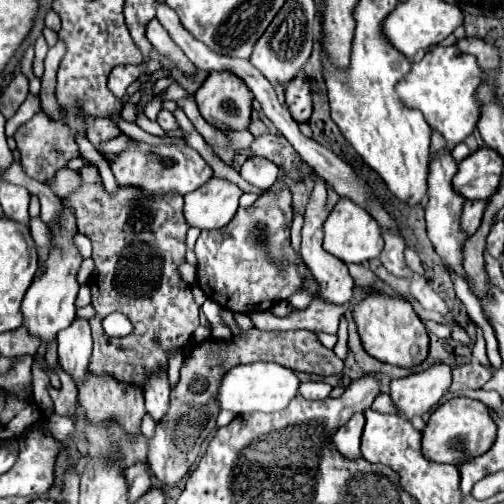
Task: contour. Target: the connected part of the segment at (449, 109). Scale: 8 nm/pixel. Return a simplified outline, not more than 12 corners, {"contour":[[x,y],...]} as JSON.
{"contour":[[437,46],[395,86],[449,146],[479,122],[485,72]]}

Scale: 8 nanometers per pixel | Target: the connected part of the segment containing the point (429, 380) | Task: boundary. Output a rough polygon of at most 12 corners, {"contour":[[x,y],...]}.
{"contour":[[451,366],[391,380],[403,418],[423,416],[451,384]]}

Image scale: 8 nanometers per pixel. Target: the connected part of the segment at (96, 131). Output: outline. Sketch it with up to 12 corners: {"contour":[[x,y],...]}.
{"contour":[[109,118],[87,120],[93,146],[117,138],[121,132]]}

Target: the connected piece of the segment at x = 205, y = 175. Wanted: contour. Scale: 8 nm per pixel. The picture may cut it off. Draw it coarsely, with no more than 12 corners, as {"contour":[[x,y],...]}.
{"contour":[[131,146],[111,156],[119,186],[193,192],[213,178],[191,146]]}

